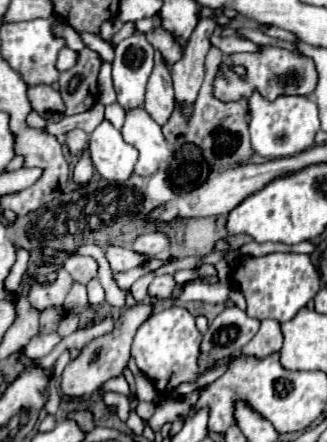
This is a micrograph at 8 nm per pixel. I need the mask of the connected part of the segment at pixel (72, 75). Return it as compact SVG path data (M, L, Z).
M82 49L78 53L76 65L60 73L58 87L62 101L66 103L66 115L76 115L88 111L98 99L98 71L100 57L92 49Z

